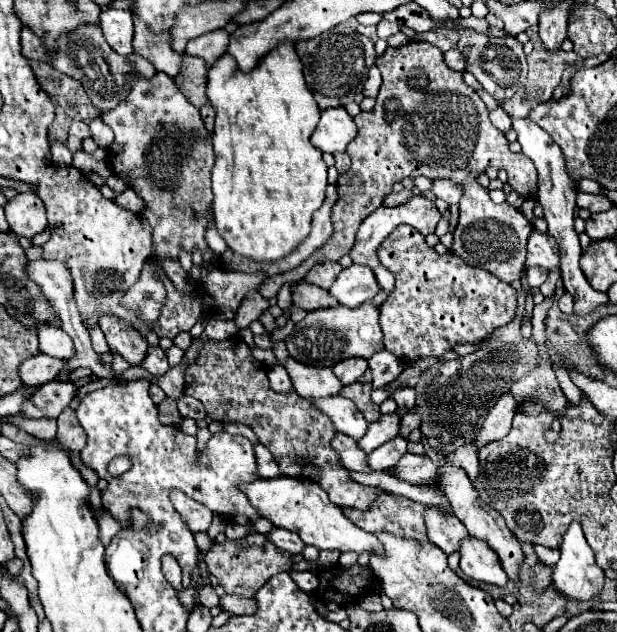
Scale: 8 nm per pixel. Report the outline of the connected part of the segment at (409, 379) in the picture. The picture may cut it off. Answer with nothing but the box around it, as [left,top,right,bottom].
[388,357,438,399]

